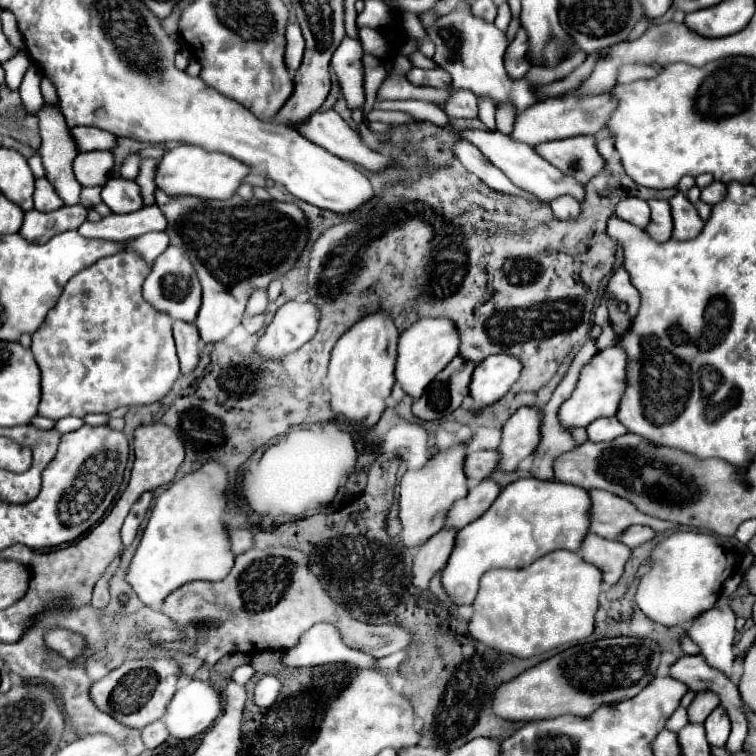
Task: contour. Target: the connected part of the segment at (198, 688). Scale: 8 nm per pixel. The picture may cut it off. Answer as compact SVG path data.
M188 680L168 704L164 724L170 736L186 740L202 734L224 710L220 692L210 680Z

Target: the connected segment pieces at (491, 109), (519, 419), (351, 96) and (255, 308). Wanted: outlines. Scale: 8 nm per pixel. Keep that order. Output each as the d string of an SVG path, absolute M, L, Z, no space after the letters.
M480 96L480 98L478 98L478 118L480 118L490 130L496 128L496 124L494 124L494 112L496 112L494 102L492 102L490 98Z
M524 406L502 428L500 442L500 468L512 472L518 468L518 462L530 456L540 442L540 408Z
M344 38L330 62L350 110L364 104L364 64L360 40Z
M254 290L252 296L250 296L250 300L248 300L246 312L248 312L250 316L262 314L262 312L266 310L266 306L268 306L268 294L266 294L266 290Z

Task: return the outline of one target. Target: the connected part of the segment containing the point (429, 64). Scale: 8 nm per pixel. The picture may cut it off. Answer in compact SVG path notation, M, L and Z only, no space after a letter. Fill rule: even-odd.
M422 52L408 54L408 60L412 62L412 66L418 66L418 68L436 68L436 64L430 58L426 58Z

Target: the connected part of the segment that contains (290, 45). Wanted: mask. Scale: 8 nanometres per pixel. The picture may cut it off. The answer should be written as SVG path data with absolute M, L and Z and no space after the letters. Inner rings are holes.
M298 24L286 26L286 50L284 50L284 64L290 72L294 72L300 66L300 58L304 54L304 38L300 34Z

